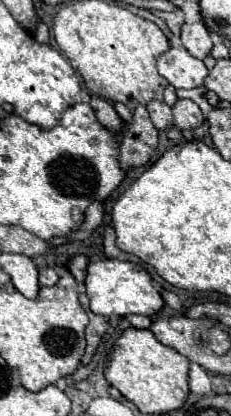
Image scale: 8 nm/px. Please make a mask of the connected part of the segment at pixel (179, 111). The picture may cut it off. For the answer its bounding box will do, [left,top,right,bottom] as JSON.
[172,100,204,128]

